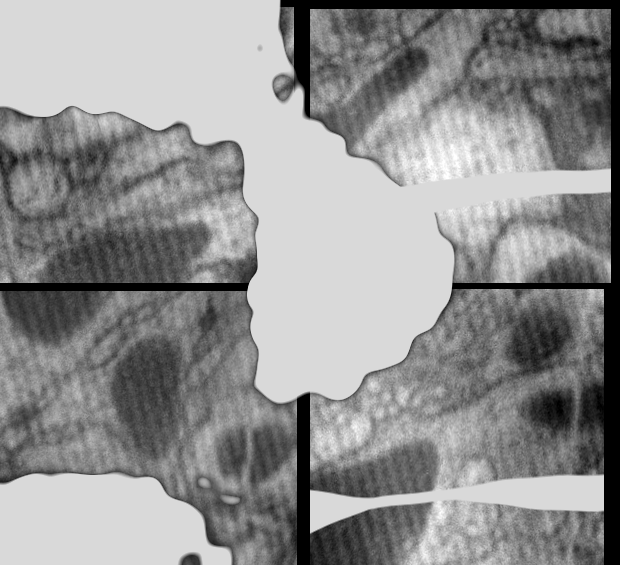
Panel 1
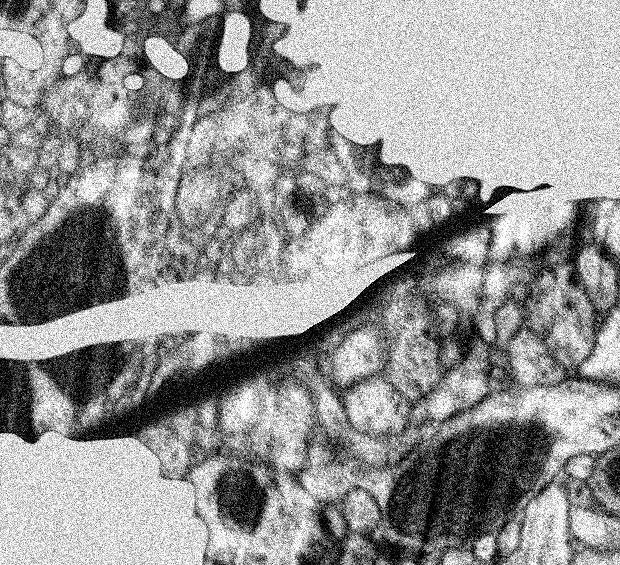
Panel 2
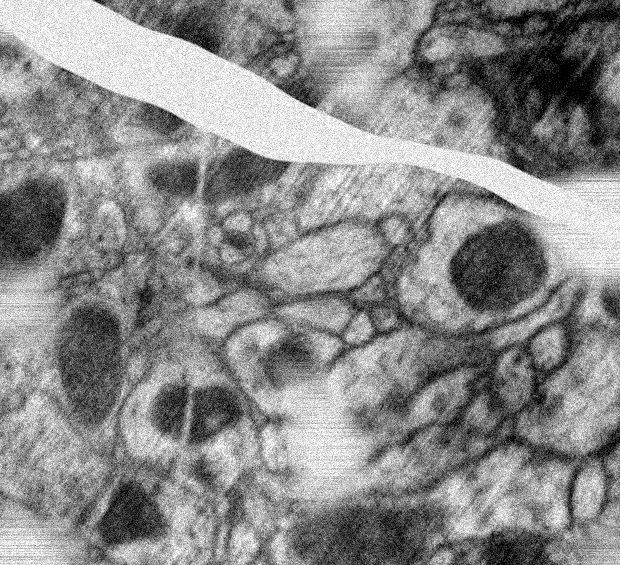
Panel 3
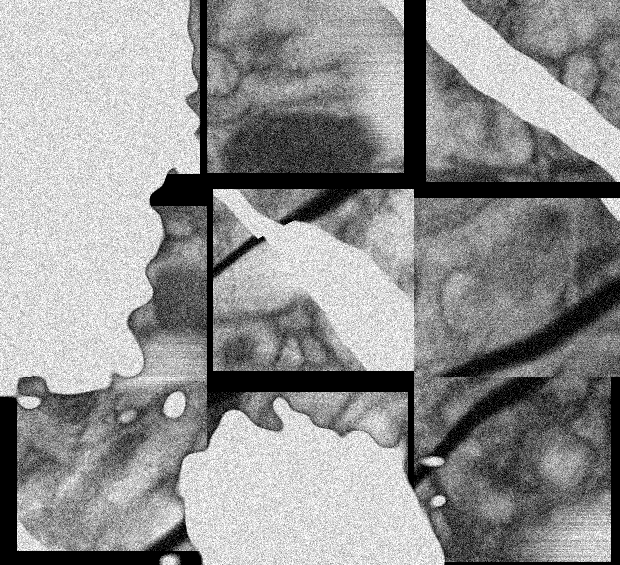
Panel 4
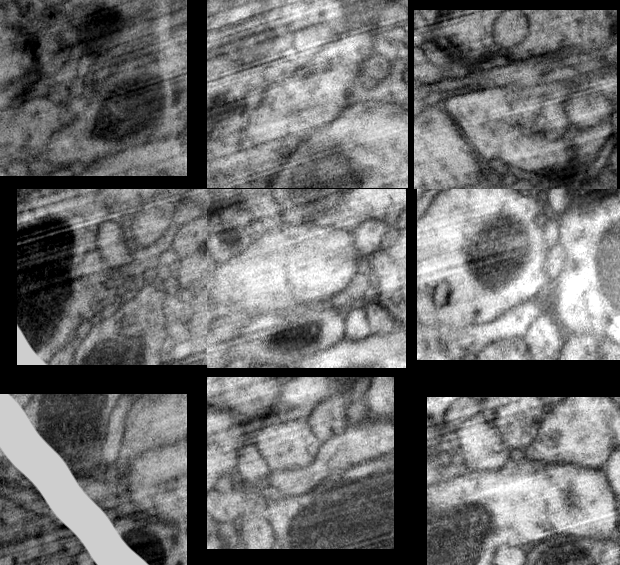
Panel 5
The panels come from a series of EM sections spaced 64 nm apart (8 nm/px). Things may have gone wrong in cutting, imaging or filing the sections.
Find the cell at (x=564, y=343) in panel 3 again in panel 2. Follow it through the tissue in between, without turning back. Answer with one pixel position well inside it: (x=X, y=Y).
(x=601, y=280)

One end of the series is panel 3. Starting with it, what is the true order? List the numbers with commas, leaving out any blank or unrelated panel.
3, 1, 4, 5, 2

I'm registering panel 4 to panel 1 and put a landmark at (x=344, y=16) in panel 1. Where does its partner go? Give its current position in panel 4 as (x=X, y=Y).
(x=61, y=406)

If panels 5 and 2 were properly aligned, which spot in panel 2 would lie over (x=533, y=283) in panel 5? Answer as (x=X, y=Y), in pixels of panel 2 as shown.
(x=576, y=208)

